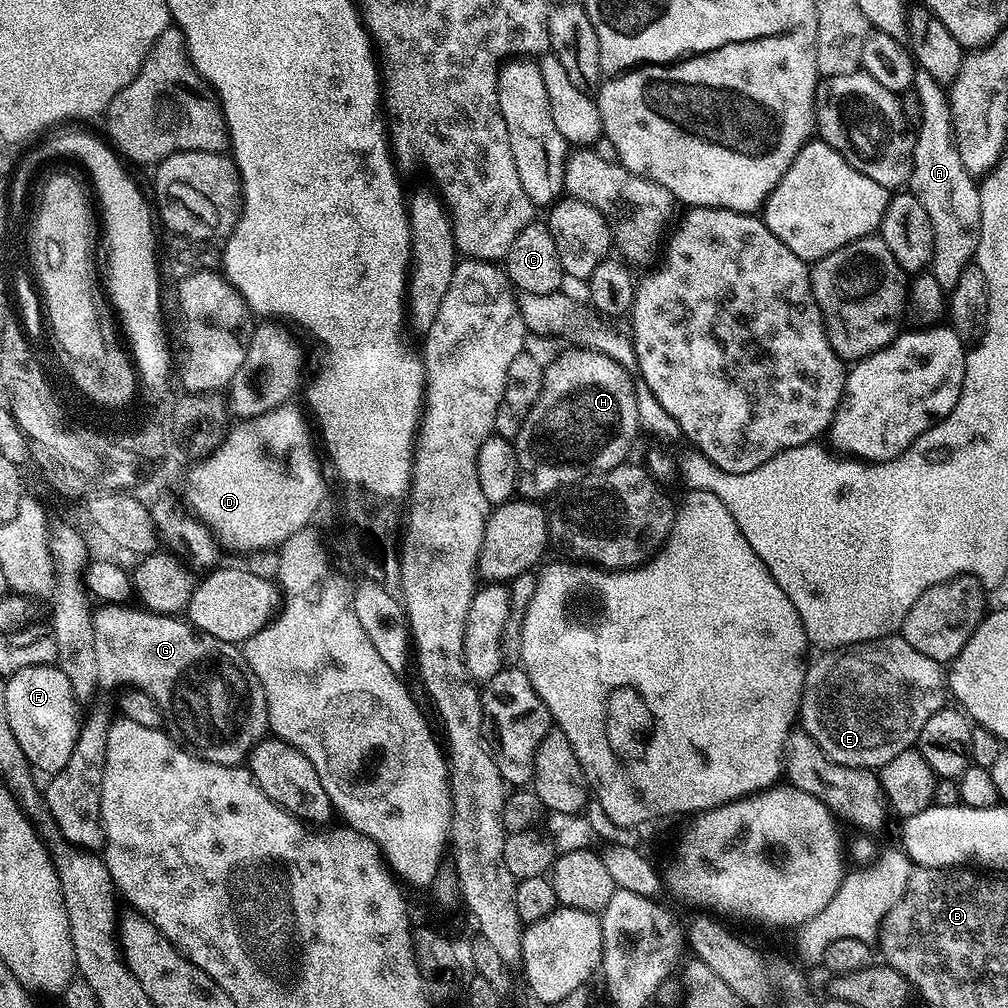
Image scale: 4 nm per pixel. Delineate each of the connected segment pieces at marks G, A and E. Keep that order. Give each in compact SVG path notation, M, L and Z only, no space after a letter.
M104 606L92 618L101 685L107 689L124 684L120 686L150 694L164 715L167 731L198 759L222 766L243 765L252 748L270 732L266 690L262 690L258 674L250 670L243 651L230 642L197 632L191 624L176 616L162 616L147 610L138 612L126 607Z
M917 68L914 91L921 102L921 124L915 129L914 143L912 146L912 179L910 191L912 195L922 202L926 215L930 217L930 226L934 226L934 254L930 270L938 286L945 290L951 290L958 282L962 270L966 270L968 264L973 263L980 247L980 219L982 218L982 206L980 205L980 184L977 177L962 166L962 158L956 145L956 135L952 125L952 115L948 105L948 93L926 70Z
M893 634L891 636L882 636L879 640L867 640L861 644L847 644L844 648L834 648L820 654L820 657L818 657L813 664L811 661L811 663L807 665L804 673L804 689L802 690L802 698L800 699L798 724L807 736L812 738L817 746L819 746L835 764L850 766L851 768L878 770L882 766L886 766L886 762L890 762L890 758L894 758L894 754L902 754L902 750L913 747L918 738L918 734L922 734L922 726L926 726L926 722L930 719L930 714L934 714L939 708L945 707L945 704L945 669L938 662L934 662L934 658L926 658L926 654L918 654L918 650L914 650L914 646L910 646L910 642L906 642L903 635Z

